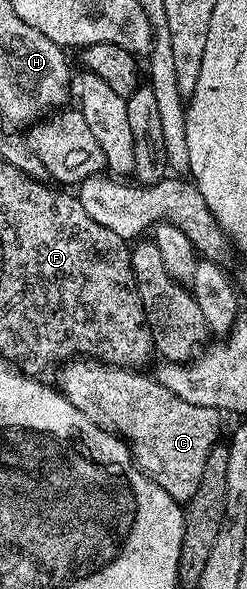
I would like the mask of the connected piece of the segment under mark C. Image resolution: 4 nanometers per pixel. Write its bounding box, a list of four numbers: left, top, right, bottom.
[62,360,221,504]

